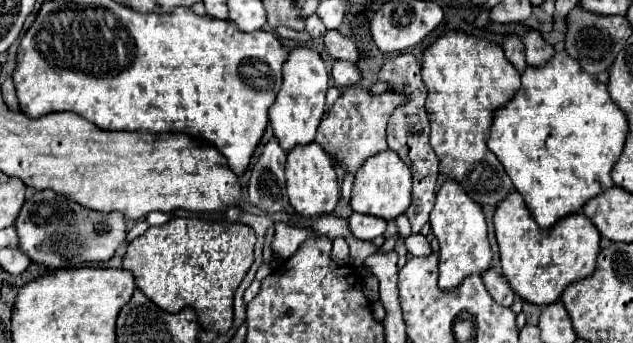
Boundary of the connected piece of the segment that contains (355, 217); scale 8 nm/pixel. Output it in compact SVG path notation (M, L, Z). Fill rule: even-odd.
M353 212L349 216L349 228L353 232L355 238L359 240L373 240L377 236L381 236L385 232L387 222L375 216L367 216L367 214L357 214Z

